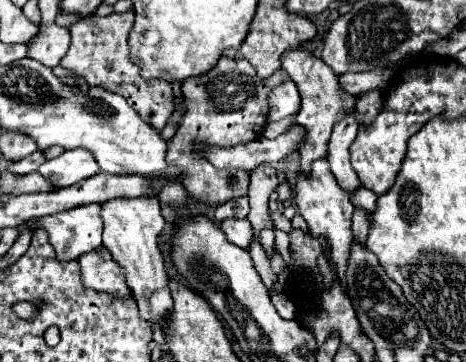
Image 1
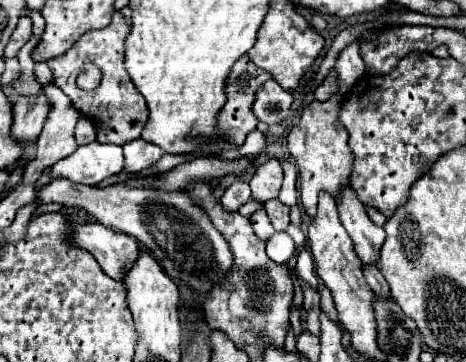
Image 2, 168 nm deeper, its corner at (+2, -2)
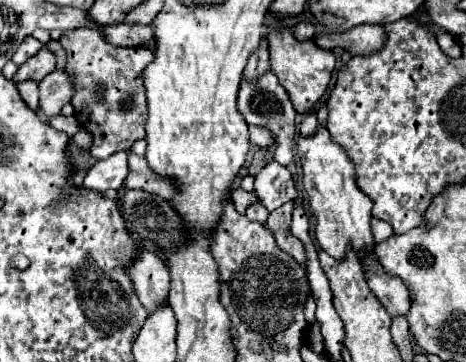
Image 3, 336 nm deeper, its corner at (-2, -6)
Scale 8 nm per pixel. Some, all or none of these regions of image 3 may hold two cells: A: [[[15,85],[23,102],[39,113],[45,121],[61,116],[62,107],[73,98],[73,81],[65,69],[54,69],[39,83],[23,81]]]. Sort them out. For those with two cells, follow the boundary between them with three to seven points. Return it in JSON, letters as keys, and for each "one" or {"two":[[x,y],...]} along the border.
{"A":{"two":[[38,83],[38,98],[39,112]]}}

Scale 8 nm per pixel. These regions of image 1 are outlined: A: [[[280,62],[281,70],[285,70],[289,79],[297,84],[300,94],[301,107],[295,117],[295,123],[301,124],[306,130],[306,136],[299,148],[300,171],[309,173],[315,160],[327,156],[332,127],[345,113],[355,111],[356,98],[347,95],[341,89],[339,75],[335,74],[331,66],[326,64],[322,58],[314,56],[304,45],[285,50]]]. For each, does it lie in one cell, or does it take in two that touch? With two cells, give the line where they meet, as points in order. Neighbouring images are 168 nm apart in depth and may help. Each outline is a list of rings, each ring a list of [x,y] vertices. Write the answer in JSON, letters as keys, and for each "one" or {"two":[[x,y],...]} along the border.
{"A":"one"}

